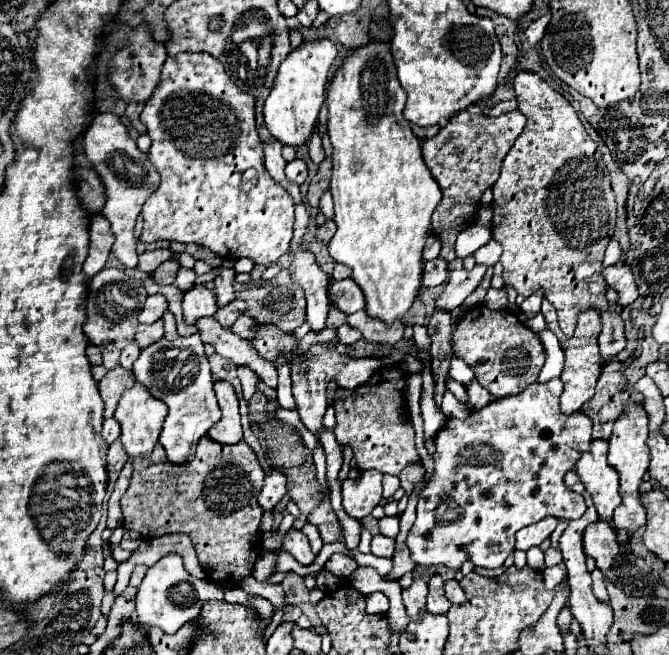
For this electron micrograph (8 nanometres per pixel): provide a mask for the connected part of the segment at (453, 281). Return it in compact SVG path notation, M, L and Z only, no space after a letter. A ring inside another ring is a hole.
M474 265L472 271L466 271L466 269L450 271L448 285L446 285L444 293L438 297L438 301L436 301L436 309L452 311L452 309L460 307L462 301L464 301L464 299L478 287L478 283L482 281L486 269L488 269L486 265Z

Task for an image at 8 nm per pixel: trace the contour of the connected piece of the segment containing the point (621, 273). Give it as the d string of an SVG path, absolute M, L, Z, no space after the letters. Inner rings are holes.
M626 263L604 267L602 275L604 275L608 287L612 287L612 289L618 291L618 295L620 295L618 305L624 307L624 305L630 305L630 303L636 301L638 287L636 287L634 275L632 275L632 271L630 271L630 267Z

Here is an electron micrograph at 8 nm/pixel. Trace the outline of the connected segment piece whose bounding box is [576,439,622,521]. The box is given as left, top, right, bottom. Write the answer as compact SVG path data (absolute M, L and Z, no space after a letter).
M592 439L590 451L582 453L576 463L576 473L584 483L586 491L592 495L594 507L600 519L610 521L616 505L620 505L618 495L618 473L606 461L608 441L606 439Z

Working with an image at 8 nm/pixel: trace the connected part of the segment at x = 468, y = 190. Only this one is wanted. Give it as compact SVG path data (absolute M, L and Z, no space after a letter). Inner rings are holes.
M460 111L440 129L436 137L422 141L424 163L442 189L442 201L432 213L432 231L442 241L442 259L452 261L456 257L454 241L458 233L474 225L480 197L488 187L496 183L502 161L514 145L514 139L522 133L524 123L526 119L520 111L510 111L500 117L470 115L468 111Z

